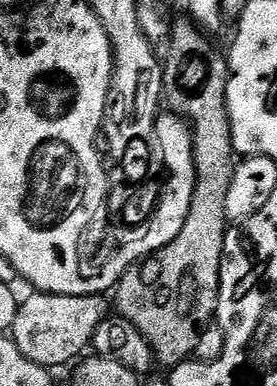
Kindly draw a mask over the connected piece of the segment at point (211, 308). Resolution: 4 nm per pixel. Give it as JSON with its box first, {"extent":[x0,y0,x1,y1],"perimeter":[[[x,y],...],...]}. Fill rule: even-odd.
{"extent":[113,19,237,367],"perimeter":[[[179,19],[171,26],[171,42],[165,54],[163,66],[163,95],[165,105],[170,112],[176,113],[191,126],[193,139],[193,159],[196,163],[196,187],[193,189],[193,201],[190,204],[188,219],[181,233],[164,249],[157,250],[151,256],[132,263],[119,278],[119,284],[113,289],[113,305],[118,316],[124,317],[145,339],[155,352],[155,360],[160,366],[174,367],[195,357],[197,343],[201,335],[216,320],[215,312],[219,306],[219,280],[223,266],[223,248],[229,236],[229,222],[225,211],[225,202],[229,200],[229,187],[233,184],[233,171],[237,164],[237,154],[233,147],[233,131],[227,110],[227,79],[229,61],[215,50],[208,34],[191,19]]]}

